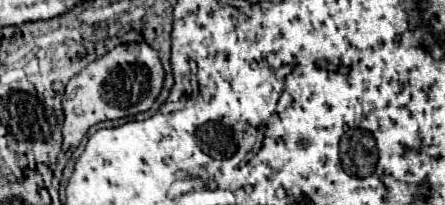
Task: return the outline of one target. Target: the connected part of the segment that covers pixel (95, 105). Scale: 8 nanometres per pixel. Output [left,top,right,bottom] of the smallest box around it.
[59,42,165,164]

